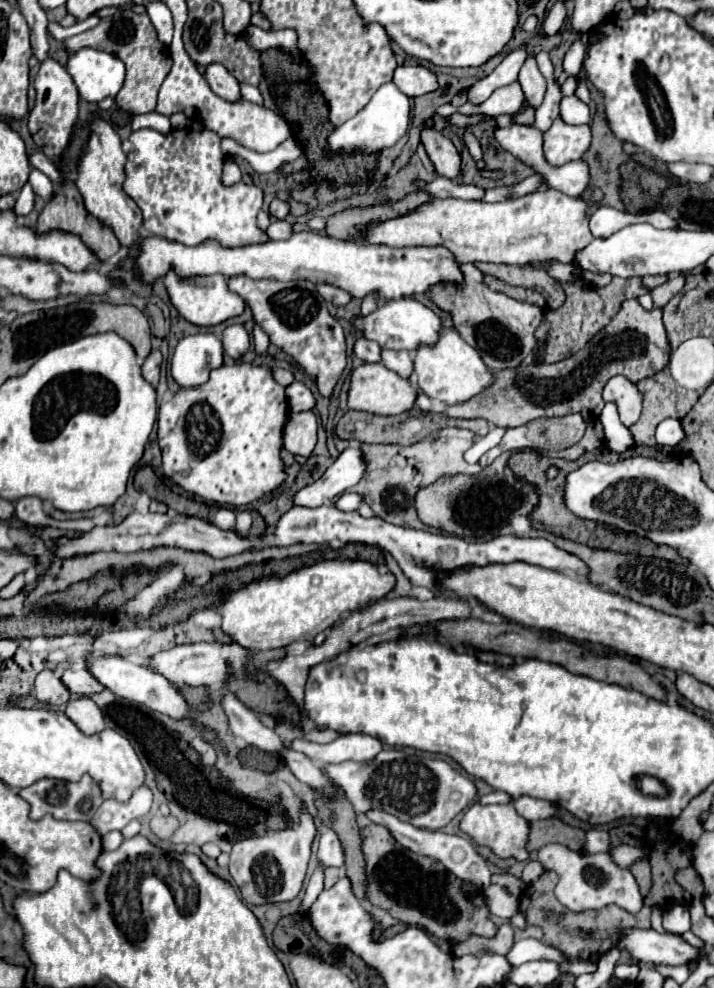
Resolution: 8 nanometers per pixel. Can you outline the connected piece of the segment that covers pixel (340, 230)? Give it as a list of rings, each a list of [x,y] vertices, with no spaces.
[[[416,191],[416,193],[408,193],[406,197],[402,197],[398,201],[386,201],[386,203],[370,205],[370,207],[350,207],[350,209],[344,209],[340,213],[326,217],[324,231],[336,239],[348,239],[354,235],[354,229],[360,225],[402,215],[402,213],[406,213],[406,211],[410,211],[410,209],[422,205],[424,201],[430,201],[430,199],[432,197],[428,193]]]

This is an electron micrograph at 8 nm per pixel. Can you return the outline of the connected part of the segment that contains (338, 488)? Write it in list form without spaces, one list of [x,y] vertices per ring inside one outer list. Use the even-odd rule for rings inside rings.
[[[350,445],[340,453],[340,457],[334,461],[332,467],[326,469],[326,473],[302,487],[298,493],[294,493],[292,503],[302,507],[318,507],[318,505],[330,505],[334,497],[344,493],[346,489],[354,487],[366,469],[364,455],[358,445]]]

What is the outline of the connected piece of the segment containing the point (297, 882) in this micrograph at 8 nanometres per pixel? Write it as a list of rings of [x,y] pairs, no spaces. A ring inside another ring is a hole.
[[[304,813],[300,825],[292,825],[284,831],[270,831],[234,843],[228,869],[234,879],[234,885],[242,893],[242,899],[248,905],[292,901],[302,889],[314,835],[316,835],[314,821],[310,819],[310,815]]]

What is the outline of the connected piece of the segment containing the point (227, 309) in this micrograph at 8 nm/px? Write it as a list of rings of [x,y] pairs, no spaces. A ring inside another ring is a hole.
[[[170,271],[164,277],[164,285],[168,289],[170,301],[176,307],[176,311],[190,323],[198,327],[212,327],[218,323],[224,323],[232,317],[242,315],[244,311],[244,299],[228,289],[228,279],[224,275],[210,275],[210,277],[190,277],[180,279],[174,271]]]

